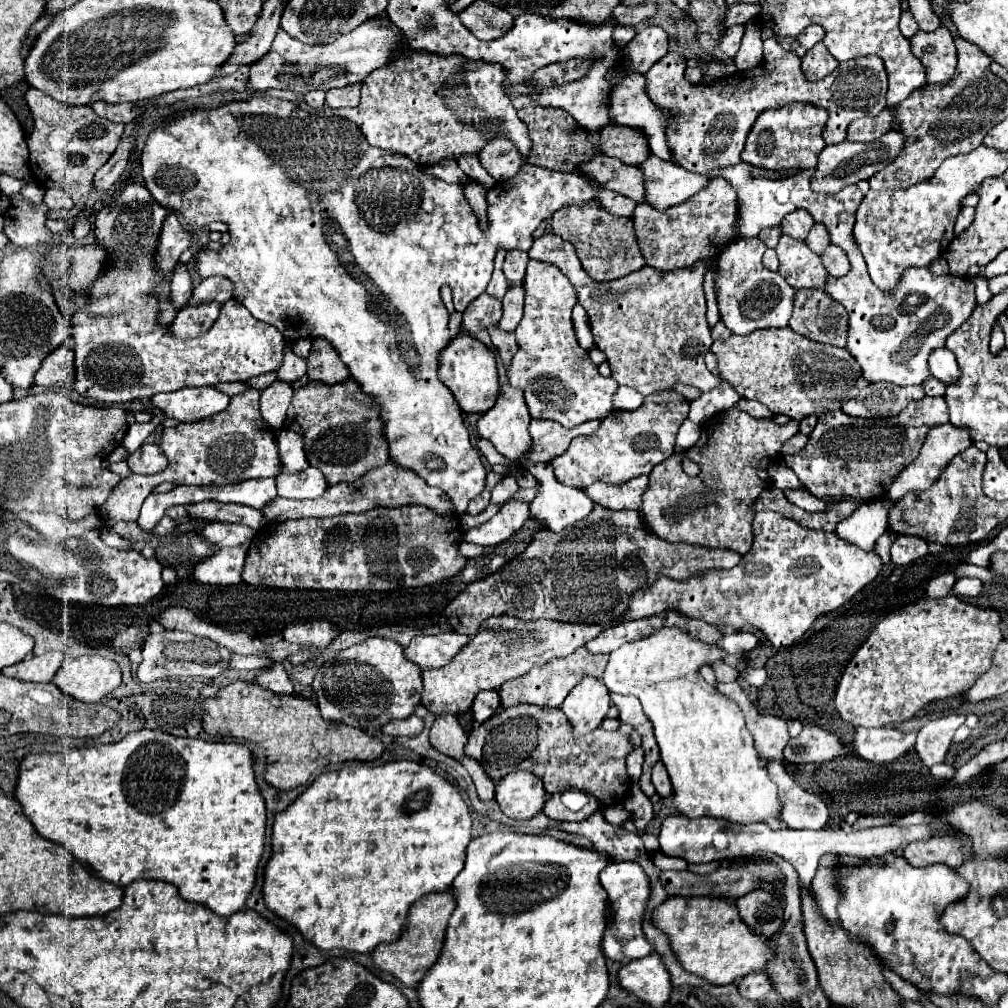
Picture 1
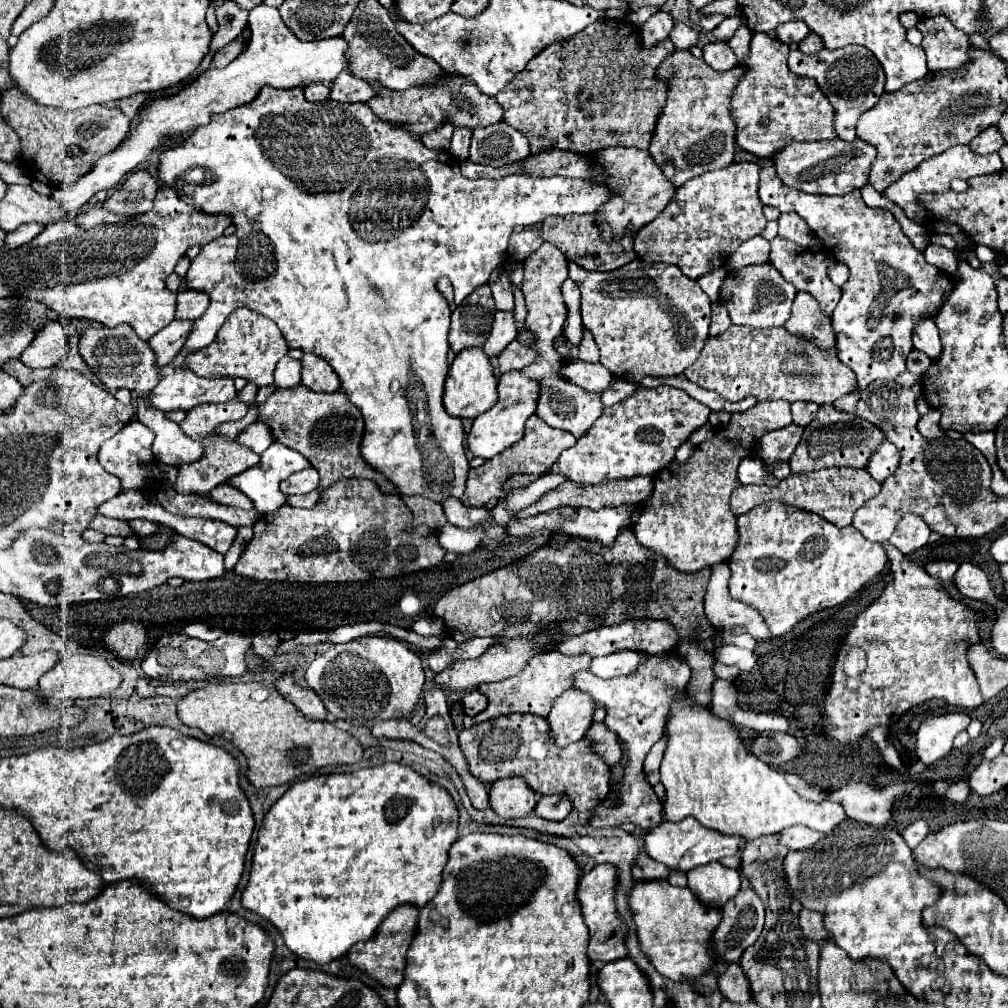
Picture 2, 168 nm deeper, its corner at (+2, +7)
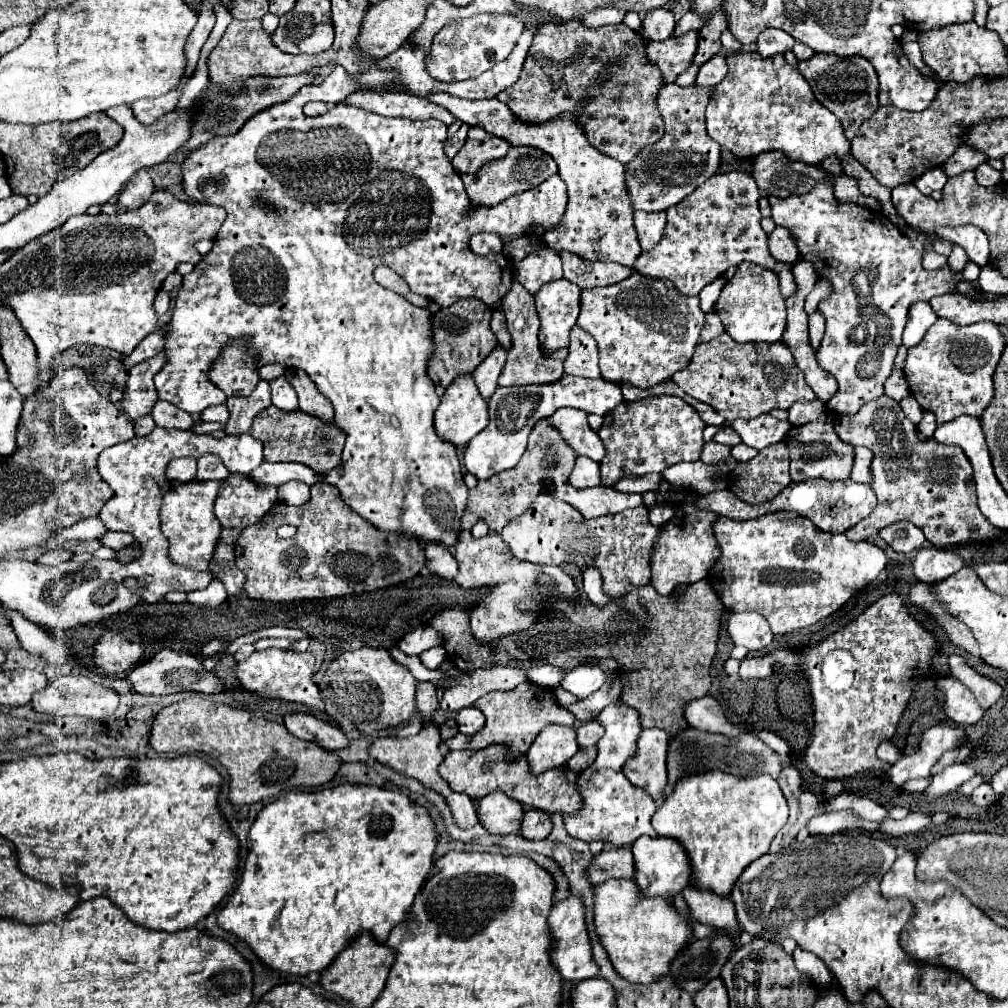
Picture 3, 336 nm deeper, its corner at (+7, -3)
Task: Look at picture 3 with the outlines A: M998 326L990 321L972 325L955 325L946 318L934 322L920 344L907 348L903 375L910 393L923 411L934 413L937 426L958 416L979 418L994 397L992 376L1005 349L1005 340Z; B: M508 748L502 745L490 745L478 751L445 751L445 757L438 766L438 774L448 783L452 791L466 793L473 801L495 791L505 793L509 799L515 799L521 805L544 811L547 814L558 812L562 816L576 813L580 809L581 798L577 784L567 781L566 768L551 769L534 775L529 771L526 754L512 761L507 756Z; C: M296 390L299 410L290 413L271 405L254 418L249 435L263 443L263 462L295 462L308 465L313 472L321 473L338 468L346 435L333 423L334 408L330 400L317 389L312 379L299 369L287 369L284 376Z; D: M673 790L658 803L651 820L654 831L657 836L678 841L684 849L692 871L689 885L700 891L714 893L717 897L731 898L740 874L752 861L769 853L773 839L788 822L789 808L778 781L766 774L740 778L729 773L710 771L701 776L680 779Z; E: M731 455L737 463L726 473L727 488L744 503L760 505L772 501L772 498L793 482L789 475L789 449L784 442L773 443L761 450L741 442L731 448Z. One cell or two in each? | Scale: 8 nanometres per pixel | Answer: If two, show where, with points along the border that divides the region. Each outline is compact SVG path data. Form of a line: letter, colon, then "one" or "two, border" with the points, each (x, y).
A: one
B: one
C: two, border (298, 410), (315, 416), (332, 423)
D: one
E: two, border (759, 450), (750, 460), (737, 462)

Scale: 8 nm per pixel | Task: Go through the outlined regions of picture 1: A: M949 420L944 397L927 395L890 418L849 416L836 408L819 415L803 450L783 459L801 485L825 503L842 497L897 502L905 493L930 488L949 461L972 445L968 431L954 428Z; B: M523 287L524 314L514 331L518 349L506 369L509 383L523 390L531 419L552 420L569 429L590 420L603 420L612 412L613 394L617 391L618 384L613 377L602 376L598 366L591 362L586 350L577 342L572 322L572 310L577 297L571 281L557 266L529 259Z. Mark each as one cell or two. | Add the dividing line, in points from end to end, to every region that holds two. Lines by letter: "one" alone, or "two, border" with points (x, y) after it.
A: two, border (948, 422), (935, 424), (926, 433), (918, 453), (888, 486), (886, 498)
B: one

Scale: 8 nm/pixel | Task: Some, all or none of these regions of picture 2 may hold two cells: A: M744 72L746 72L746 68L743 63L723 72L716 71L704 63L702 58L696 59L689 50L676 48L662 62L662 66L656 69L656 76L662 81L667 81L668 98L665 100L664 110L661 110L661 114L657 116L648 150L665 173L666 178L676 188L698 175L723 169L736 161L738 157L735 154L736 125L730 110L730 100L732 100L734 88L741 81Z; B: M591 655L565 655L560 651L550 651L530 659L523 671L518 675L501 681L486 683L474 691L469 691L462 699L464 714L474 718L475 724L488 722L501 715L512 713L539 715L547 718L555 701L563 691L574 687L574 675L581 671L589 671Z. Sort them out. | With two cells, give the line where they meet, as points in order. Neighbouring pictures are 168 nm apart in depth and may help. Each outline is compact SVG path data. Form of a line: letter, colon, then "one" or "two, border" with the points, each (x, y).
A: one
B: two, border (477, 689), (486, 697), (487, 704), (473, 717)

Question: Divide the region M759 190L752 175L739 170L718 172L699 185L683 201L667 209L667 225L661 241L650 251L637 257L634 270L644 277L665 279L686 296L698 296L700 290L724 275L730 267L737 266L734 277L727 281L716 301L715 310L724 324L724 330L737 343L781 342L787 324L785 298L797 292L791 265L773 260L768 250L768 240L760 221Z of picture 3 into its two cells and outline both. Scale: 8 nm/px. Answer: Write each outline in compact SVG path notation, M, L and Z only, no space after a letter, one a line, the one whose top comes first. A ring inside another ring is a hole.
M739 170L718 172L699 185L683 201L667 209L667 225L661 241L637 257L634 270L644 277L665 279L686 296L698 296L700 290L724 275L730 267L744 261L773 270L779 276L782 297L797 292L791 265L773 260L760 221L759 190L752 175Z
M744 261L737 266L734 277L727 281L715 304L725 332L737 343L781 342L787 324L787 310L779 281L775 271L756 263Z

